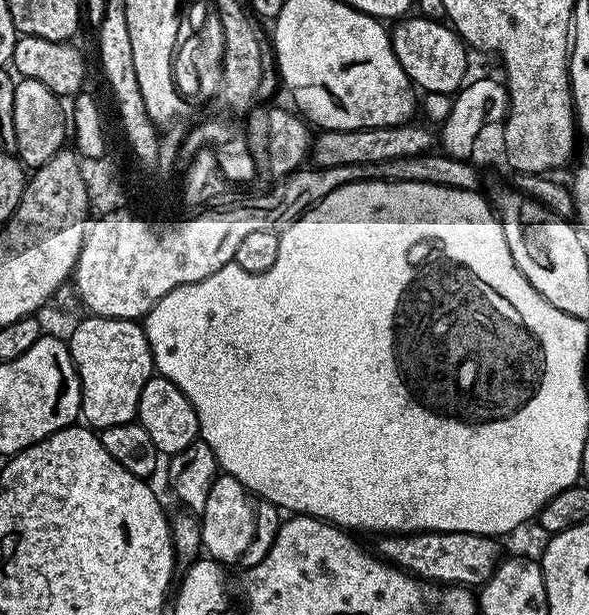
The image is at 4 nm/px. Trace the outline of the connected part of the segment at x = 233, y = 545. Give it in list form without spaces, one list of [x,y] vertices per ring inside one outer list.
[[[224,473],[218,474],[199,515],[202,550],[224,566],[251,568],[266,556],[274,543],[281,521],[278,515],[278,508],[271,503],[259,502],[237,478]]]

